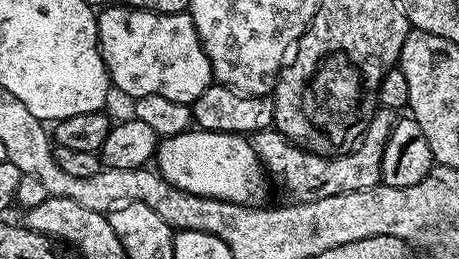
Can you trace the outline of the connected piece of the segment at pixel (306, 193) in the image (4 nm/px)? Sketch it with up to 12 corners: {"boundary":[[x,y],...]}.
{"boundary":[[377,107],[355,148],[316,156],[275,130],[251,137],[300,202],[374,188],[398,119]]}

